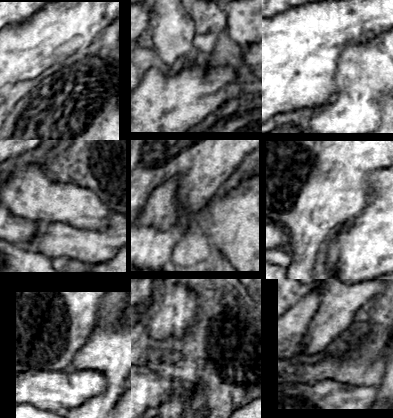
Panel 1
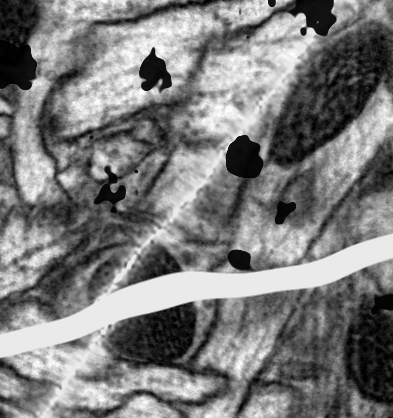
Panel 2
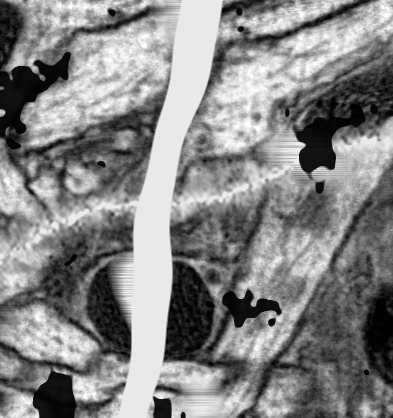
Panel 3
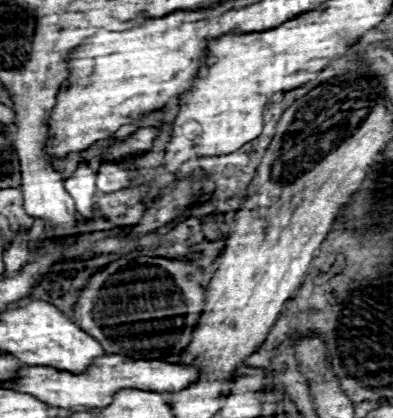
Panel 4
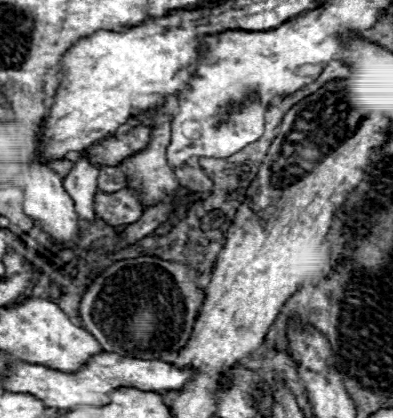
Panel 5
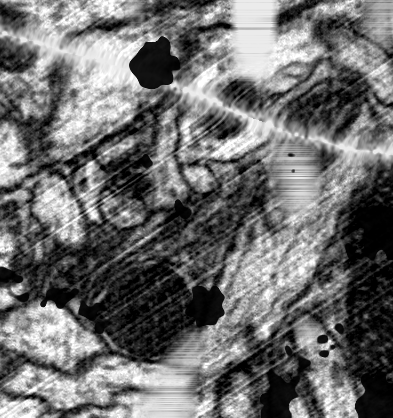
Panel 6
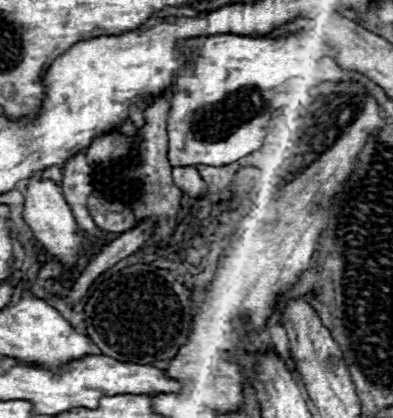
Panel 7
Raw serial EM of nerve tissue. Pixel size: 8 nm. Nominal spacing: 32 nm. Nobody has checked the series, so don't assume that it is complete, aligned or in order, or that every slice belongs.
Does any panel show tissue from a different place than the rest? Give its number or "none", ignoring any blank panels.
none

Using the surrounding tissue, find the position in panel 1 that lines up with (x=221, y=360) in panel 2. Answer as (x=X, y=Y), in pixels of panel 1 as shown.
(x=97, y=360)

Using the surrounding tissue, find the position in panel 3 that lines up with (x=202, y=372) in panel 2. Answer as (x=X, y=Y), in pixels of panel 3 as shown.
(x=221, y=360)

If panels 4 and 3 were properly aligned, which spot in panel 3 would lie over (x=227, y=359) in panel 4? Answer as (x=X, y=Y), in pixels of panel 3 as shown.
(x=255, y=358)

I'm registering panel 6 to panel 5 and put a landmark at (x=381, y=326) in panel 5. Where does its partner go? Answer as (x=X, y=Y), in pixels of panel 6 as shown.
(x=389, y=329)

